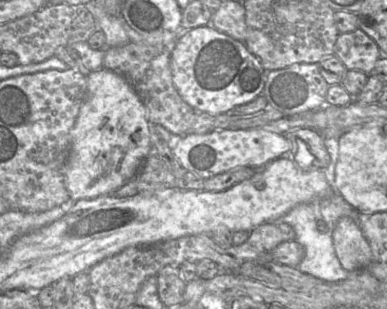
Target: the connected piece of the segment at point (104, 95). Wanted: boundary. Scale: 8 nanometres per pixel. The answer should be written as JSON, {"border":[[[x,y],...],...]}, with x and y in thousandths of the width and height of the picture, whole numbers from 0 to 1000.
{"border":[[[269,220],[233,233],[222,256],[225,311],[183,424],[181,476],[163,547],[168,602],[183,654],[292,628],[349,576],[390,476],[380,356],[331,265]]]}

